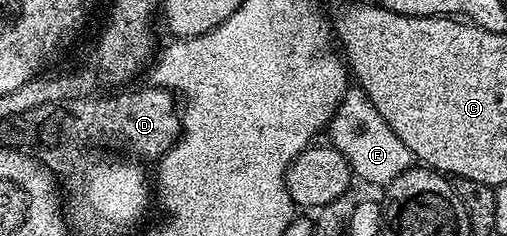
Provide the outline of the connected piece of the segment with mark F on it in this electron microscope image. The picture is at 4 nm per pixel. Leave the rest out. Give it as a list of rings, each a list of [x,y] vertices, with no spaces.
[[[359,88],[346,91],[335,116],[328,124],[328,134],[330,145],[349,161],[351,171],[359,180],[361,178],[371,184],[386,186],[413,164],[412,154],[403,140],[391,131],[391,126]]]

